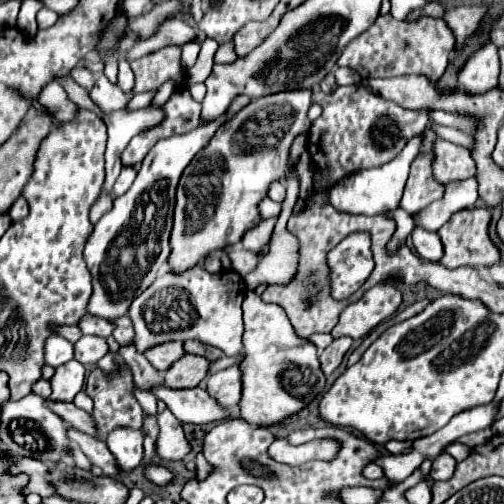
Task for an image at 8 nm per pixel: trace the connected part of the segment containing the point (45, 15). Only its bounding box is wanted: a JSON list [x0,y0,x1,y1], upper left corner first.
[37,8,59,28]

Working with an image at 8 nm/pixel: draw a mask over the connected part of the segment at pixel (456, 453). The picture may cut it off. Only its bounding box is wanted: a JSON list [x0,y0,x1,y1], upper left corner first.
[445,442,471,462]

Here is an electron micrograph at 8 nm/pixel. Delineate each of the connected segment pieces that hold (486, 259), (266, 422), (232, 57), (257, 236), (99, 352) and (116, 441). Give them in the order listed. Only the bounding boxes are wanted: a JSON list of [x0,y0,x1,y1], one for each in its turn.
[[439,208,501,268],[239,290,325,426],[215,42,237,64],[243,218,277,254],[75,336,109,364],[107,428,143,472]]

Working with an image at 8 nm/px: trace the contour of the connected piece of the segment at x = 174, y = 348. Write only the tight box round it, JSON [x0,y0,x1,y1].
[145,342,185,372]

